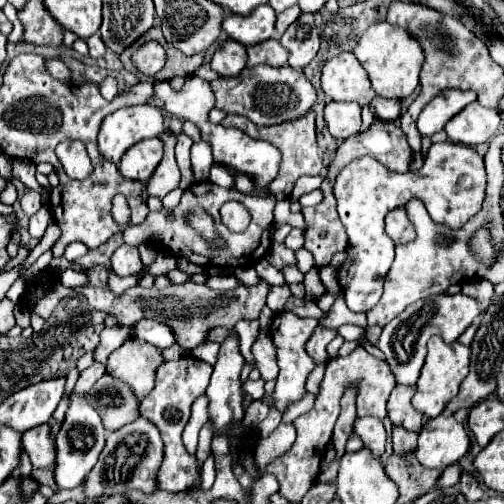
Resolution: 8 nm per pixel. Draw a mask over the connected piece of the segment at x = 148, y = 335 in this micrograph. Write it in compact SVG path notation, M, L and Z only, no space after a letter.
M140 321L140 325L134 327L134 335L156 345L156 347L160 347L160 349L166 349L166 347L176 343L172 331L166 329L166 325L156 323L156 321Z

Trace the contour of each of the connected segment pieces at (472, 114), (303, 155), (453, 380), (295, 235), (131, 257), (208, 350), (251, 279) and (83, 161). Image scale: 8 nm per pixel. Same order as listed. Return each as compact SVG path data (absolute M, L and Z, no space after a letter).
M474 101L464 107L456 117L452 117L444 131L452 143L480 145L488 143L490 137L494 137L498 125L500 115L494 109L482 107L478 101Z
M314 111L306 113L302 119L288 121L284 125L272 125L272 127L258 127L258 125L254 125L252 121L248 121L242 115L226 115L222 125L224 127L238 127L238 129L246 131L246 135L250 135L254 139L264 139L264 141L276 145L276 149L280 149L280 153L282 153L280 171L278 171L276 179L268 183L268 191L272 195L276 195L278 201L284 201L284 199L290 197L298 177L302 177L302 175L318 175L322 171L322 157L320 157L320 149L318 149L318 141L316 141Z
M432 337L428 341L428 355L422 367L422 375L416 383L416 395L412 397L412 405L428 417L440 415L444 405L458 393L462 379L468 375L468 357L470 357L470 349L466 345L458 341L444 343L440 341L440 337Z
M292 229L290 231L290 235L286 237L286 243L284 243L288 249L292 249L292 251L298 251L298 249L302 249L304 247L304 233L302 233L302 229Z
M122 245L112 255L112 271L116 275L134 275L134 273L142 271L142 267L144 265L140 261L140 255L138 255L136 247Z
M204 341L202 345L198 345L198 347L192 351L192 355L198 357L198 359L202 359L202 361L206 361L206 363L210 363L210 365L214 365L214 363L216 363L218 349L220 349L220 343Z
M236 267L236 269L234 269L234 275L247 285L255 285L259 281L262 281L262 277L256 273L254 267Z
M64 141L56 147L58 161L62 163L66 175L76 181L84 181L92 173L92 163L86 153L84 143L80 141Z

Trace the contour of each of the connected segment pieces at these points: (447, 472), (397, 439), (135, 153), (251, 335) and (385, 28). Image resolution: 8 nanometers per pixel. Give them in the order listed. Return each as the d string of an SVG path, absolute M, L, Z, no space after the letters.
M458 463L458 465L452 465L452 467L444 469L438 485L444 485L444 487L446 487L446 485L454 485L454 483L460 481L460 475L462 475L462 465L460 465L460 463Z
M400 425L392 427L392 447L394 447L396 453L406 453L406 451L414 449L416 447L416 439L418 439L418 433L400 429Z
M160 139L138 141L120 159L120 165L118 165L120 173L126 179L136 179L146 183L162 159L162 145L164 143Z
M258 319L254 321L238 321L234 325L234 329L238 331L240 335L240 351L242 351L242 357L246 363L254 365L254 355L252 355L252 345L258 337Z
M374 23L368 27L368 31L364 33L364 37L360 37L358 45L352 51L356 55L356 59L362 63L362 67L366 69L370 81L372 81L372 89L386 99L404 99L408 97L416 85L418 85L418 75L420 75L420 67L424 61L424 53L420 43L408 35L404 29L390 25L390 23Z

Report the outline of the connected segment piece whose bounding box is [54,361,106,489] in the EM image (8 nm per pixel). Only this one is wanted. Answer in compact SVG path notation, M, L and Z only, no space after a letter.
M96 361L80 373L76 382L74 391L72 391L72 401L70 401L70 409L64 417L64 423L56 435L56 485L64 487L64 489L74 489L78 487L84 477L92 471L92 467L98 461L98 455L104 449L104 425L100 421L100 415L96 413L96 409L92 409L92 405L88 405L86 401L86 393L88 389L93 387L102 375L106 373L106 364L102 365Z

